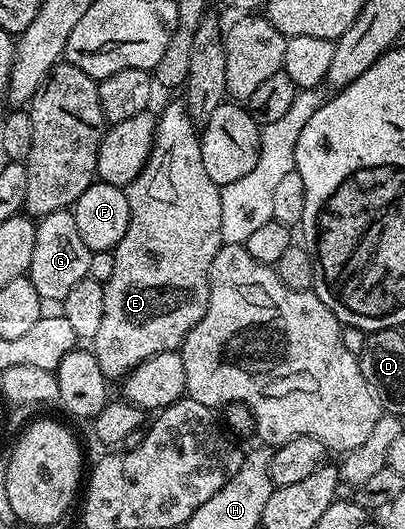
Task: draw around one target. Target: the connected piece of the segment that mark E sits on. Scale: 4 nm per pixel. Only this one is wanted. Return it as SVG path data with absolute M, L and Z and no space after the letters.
M178 101L178 103L171 104L162 115L159 115L157 134L153 137L153 154L145 163L145 168L129 184L127 194L129 196L127 233L123 233L123 241L119 241L119 245L112 250L115 269L111 269L111 277L103 289L103 322L99 324L99 333L95 333L95 337L91 340L91 350L93 356L99 361L99 369L103 369L106 379L110 381L120 380L143 361L147 361L159 353L177 351L181 342L187 337L187 333L191 333L191 329L195 329L195 325L199 325L199 321L203 321L203 313L207 313L207 301L211 293L211 285L209 284L211 261L215 261L215 257L223 245L221 242L223 205L221 204L221 188L215 185L215 181L211 181L211 177L207 177L207 169L203 169L199 131L186 111L184 102Z

